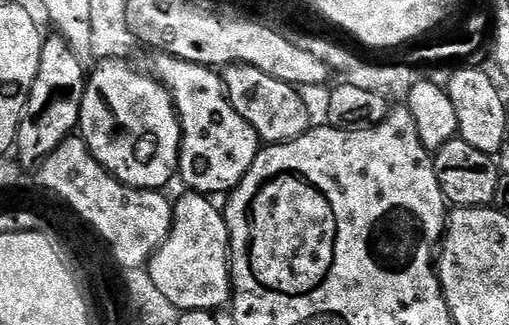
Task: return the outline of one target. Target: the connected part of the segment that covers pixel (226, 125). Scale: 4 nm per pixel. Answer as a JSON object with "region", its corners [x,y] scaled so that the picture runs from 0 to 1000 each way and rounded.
{"region":[[[301,169],[297,231],[305,234],[328,271],[338,295],[338,320],[354,360],[354,514],[352,551],[361,551],[361,578],[395,597],[417,591],[454,594],[483,548],[483,523],[499,511],[499,486],[509,474],[515,434],[507,409],[491,388],[460,326],[452,326],[448,298],[436,289],[436,246],[418,212],[393,197],[367,197],[340,172]]]}

